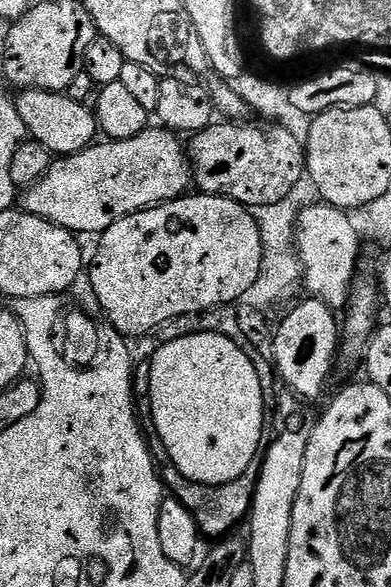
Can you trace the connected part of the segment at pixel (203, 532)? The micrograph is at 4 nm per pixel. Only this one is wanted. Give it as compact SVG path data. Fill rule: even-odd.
M164 448L164 449L162 449L162 458L154 458L154 464L155 464L155 466L157 466L157 468L158 468L158 473L159 473L159 475L160 475L160 477L161 477L161 479L162 479L162 481L163 481L163 483L164 483L164 486L165 486L165 489L166 489L166 490L167 490L167 491L169 491L169 493L170 493L170 494L171 494L171 495L172 495L172 496L173 496L173 498L175 498L175 499L176 499L176 501L178 501L178 502L179 502L179 503L180 503L180 504L184 504L184 508L188 508L188 512L192 512L192 516L193 516L193 517L194 517L194 519L195 519L195 520L196 520L196 524L197 524L197 525L198 525L198 532L199 532L199 535L201 535L201 537L202 537L202 538L203 538L203 539L206 539L206 538L210 538L210 539L209 539L209 540L221 540L221 539L223 539L223 538L225 538L225 537L227 537L227 536L230 536L230 535L233 535L233 534L234 534L234 533L235 533L235 531L237 531L237 530L234 530L234 529L236 529L236 528L237 528L237 526L238 526L238 525L240 525L240 524L241 524L241 522L242 522L242 525L243 525L243 523L245 523L245 522L246 522L246 521L247 521L247 518L248 518L248 515L249 515L249 513L250 513L250 509L251 509L251 508L252 508L252 500L253 500L253 499L254 499L254 493L255 493L255 492L256 492L256 484L257 484L257 483L258 483L258 479L257 479L257 478L256 478L256 477L254 477L254 465L253 465L253 464L248 464L248 468L244 468L244 472L243 472L243 473L242 473L242 474L241 474L241 476L240 476L240 477L239 477L239 478L237 478L237 479L236 479L236 480L232 480L232 481L231 481L231 482L229 482L229 483L228 483L228 484L224 484L224 485L223 485L223 486L205 486L205 485L204 485L204 484L196 484L196 483L195 483L195 482L193 482L193 481L192 481L192 480L188 480L188 479L187 479L187 478L185 478L185 476L183 476L183 474L182 474L182 473L181 473L181 472L180 472L180 468L176 468L176 464L172 464L172 460L171 460L171 459L170 459L170 457L169 457L169 456L168 456L168 448Z

